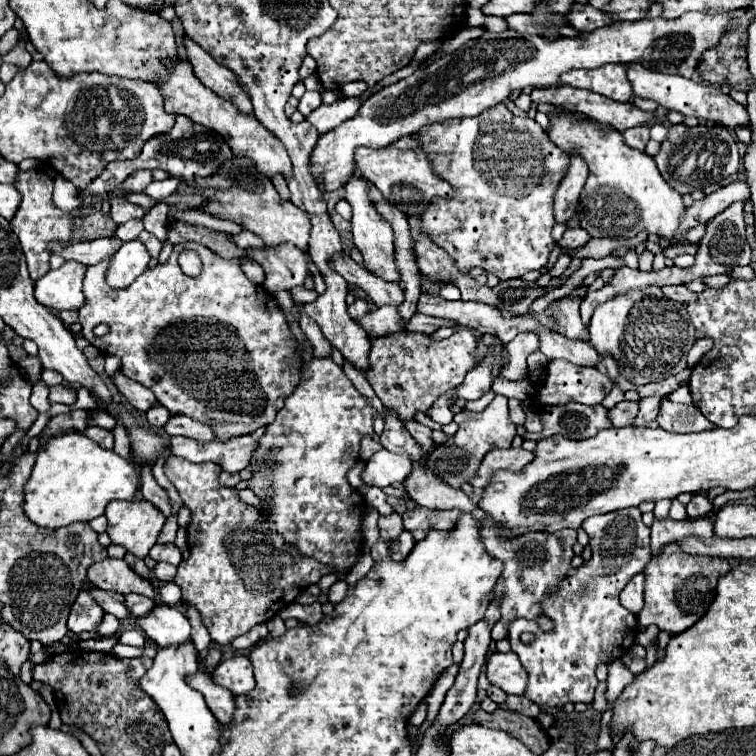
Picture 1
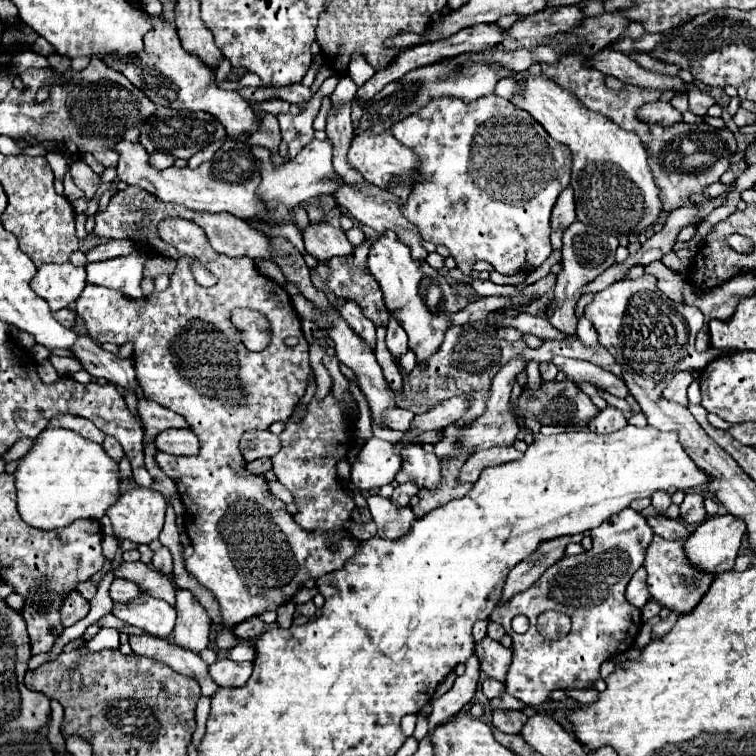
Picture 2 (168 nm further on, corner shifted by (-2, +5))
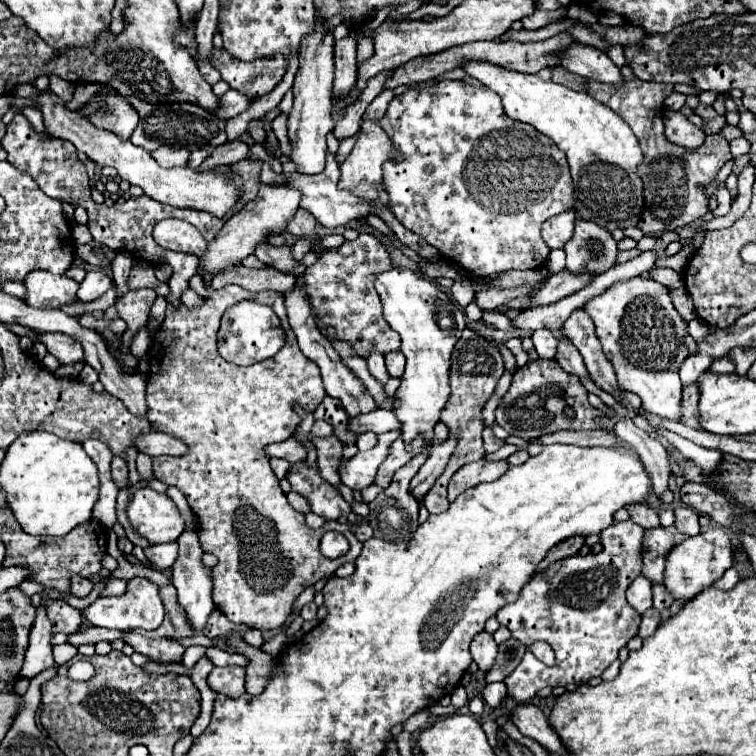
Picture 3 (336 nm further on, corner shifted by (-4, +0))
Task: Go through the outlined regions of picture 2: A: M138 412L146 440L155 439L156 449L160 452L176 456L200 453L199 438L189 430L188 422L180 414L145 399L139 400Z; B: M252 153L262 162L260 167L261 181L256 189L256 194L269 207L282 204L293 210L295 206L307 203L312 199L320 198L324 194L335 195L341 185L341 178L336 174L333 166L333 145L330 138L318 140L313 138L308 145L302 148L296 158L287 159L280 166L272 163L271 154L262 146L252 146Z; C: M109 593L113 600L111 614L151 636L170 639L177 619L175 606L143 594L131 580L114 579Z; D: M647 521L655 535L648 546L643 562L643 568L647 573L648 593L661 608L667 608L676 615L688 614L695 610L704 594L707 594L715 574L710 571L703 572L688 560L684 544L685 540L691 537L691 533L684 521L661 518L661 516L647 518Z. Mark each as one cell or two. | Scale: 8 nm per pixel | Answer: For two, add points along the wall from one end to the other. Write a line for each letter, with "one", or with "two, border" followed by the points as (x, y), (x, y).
A: two, border (188, 428), (163, 429), (155, 438)
B: one
C: two, border (142, 593), (130, 601), (113, 602)
D: two, border (655, 535), (668, 539), (682, 539), (684, 541)

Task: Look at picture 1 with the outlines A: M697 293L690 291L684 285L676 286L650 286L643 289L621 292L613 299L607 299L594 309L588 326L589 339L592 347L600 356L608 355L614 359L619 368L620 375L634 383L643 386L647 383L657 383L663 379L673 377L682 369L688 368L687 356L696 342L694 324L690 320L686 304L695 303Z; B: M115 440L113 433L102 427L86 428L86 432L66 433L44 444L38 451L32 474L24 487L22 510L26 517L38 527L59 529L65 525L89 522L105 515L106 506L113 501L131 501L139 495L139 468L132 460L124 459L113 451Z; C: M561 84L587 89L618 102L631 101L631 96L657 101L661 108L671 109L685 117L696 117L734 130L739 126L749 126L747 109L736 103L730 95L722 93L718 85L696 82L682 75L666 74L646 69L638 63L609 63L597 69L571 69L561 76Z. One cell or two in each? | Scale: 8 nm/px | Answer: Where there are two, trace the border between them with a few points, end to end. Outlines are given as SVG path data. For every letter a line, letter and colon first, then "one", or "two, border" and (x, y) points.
A: two, border (661, 288), (667, 298), (685, 304)
B: two, border (82, 434), (85, 434), (103, 448), (112, 450)
C: two, border (627, 64), (625, 77), (633, 94)

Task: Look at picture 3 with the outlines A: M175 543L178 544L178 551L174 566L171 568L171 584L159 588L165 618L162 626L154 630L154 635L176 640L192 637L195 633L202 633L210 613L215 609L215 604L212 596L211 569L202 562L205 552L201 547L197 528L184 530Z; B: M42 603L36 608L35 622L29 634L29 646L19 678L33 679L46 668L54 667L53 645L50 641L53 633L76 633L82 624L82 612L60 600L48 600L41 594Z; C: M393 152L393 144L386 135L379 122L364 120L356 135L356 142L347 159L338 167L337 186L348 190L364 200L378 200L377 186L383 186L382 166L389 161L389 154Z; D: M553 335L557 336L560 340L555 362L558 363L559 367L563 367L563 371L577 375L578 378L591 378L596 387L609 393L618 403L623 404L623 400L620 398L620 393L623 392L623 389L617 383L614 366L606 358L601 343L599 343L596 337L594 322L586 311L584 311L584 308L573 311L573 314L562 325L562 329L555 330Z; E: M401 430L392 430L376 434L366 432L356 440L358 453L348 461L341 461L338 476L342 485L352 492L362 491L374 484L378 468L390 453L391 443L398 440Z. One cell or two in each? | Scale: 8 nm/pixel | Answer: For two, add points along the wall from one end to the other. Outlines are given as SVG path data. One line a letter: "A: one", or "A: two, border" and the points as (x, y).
A: two, border (171, 584), (176, 591), (177, 602), (186, 614), (187, 621), (196, 632)
B: two, border (49, 601), (44, 605), (44, 608), (53, 632)
C: one
D: two, border (561, 330), (561, 333), (582, 357), (588, 376)
E: two, border (377, 434), (377, 442), (373, 447), (358, 450)

